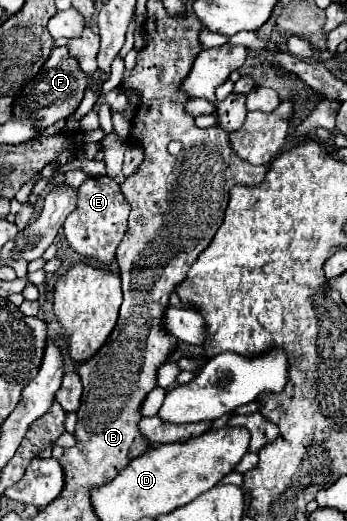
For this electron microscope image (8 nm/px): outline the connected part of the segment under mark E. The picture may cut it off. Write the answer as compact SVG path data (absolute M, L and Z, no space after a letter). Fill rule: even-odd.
M108 175L86 177L86 181L78 189L76 209L64 221L64 235L74 251L86 257L96 257L98 261L110 263L114 259L116 247L120 245L126 229L128 229L130 205L124 199L120 185Z

